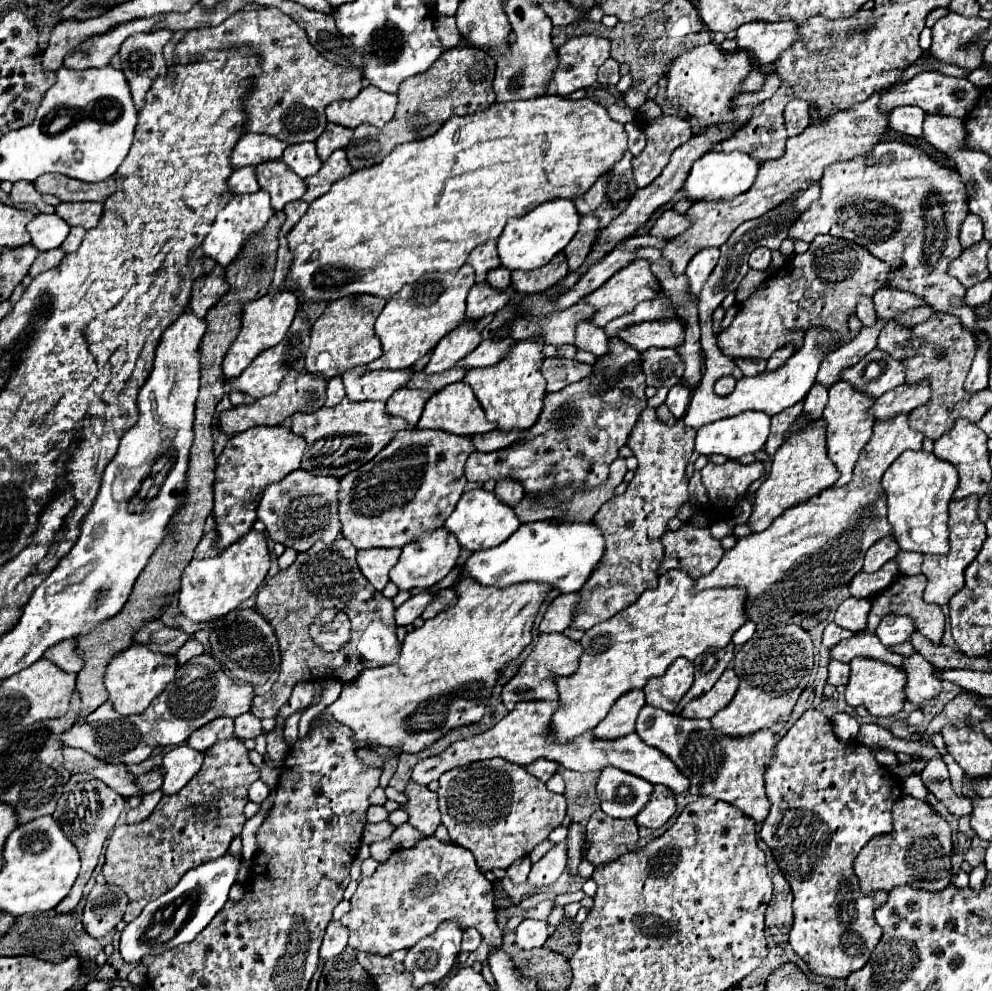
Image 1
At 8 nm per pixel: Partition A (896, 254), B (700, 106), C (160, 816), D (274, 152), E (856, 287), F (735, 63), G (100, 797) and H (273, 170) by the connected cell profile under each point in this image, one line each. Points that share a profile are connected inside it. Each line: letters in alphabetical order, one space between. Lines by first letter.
A
B F
C
D
E
G
H

